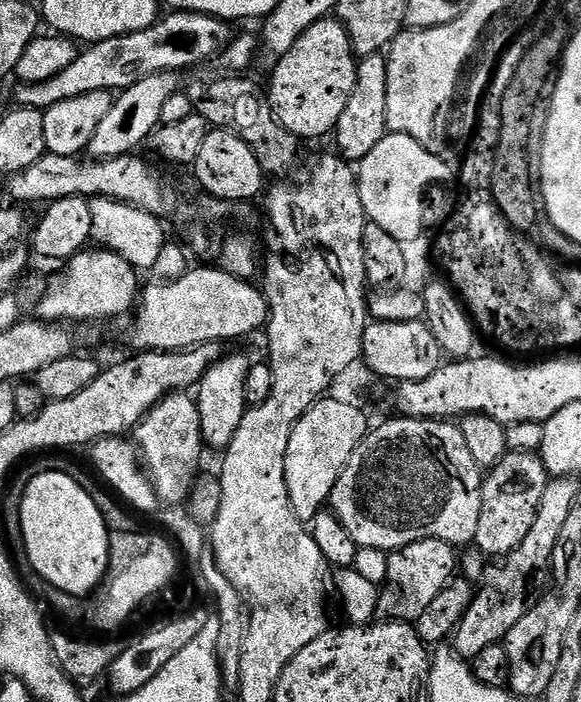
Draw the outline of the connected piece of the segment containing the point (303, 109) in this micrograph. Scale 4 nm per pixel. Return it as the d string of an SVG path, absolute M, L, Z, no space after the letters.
M325 18L314 22L271 69L272 81L268 88L266 84L266 95L277 122L304 142L327 132L335 133L338 118L342 118L342 110L346 110L346 102L354 94L357 63L348 32L339 20Z

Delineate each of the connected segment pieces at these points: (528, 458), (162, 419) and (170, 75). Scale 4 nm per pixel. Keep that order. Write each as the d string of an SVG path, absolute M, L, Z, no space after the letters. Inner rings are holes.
M520 450L505 453L503 459L489 469L481 483L482 510L479 511L474 544L481 549L478 550L483 555L506 556L523 542L534 524L544 490L550 481L549 474L537 453L516 451Z
M184 392L165 396L136 426L134 442L161 503L183 505L199 475L198 466L204 451L201 415L198 414L195 399Z
M159 72L150 78L142 78L142 82L134 82L134 86L123 89L113 99L106 118L98 122L98 130L94 130L94 138L88 143L86 152L97 160L109 160L115 156L126 156L137 151L140 143L153 135L160 124L162 105L181 87L181 77L174 72Z

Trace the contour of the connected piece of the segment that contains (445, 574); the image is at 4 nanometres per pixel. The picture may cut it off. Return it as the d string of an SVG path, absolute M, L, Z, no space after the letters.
M419 540L391 553L384 583L378 592L379 615L388 622L414 622L422 614L426 614L426 606L430 606L430 602L434 602L434 598L438 598L438 594L442 594L442 590L454 578L455 572L452 571L455 570L456 564L458 568L456 552L457 549L453 545L441 540Z

